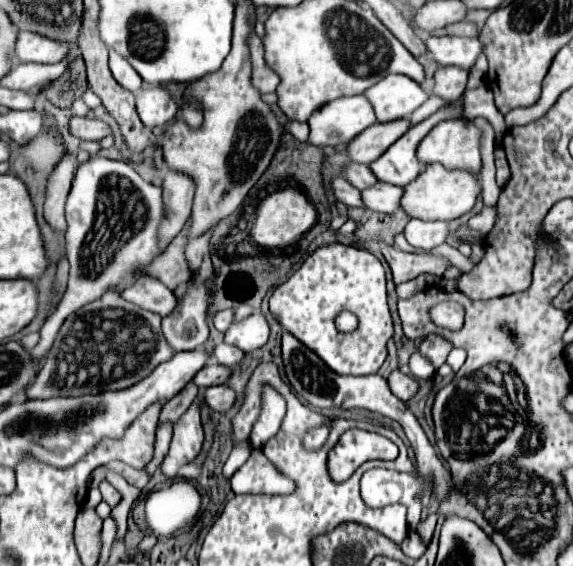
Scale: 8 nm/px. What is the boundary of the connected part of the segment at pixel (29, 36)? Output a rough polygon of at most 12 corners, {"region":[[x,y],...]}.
{"region":[[33,32],[17,34],[17,60],[53,64],[67,54]]}

